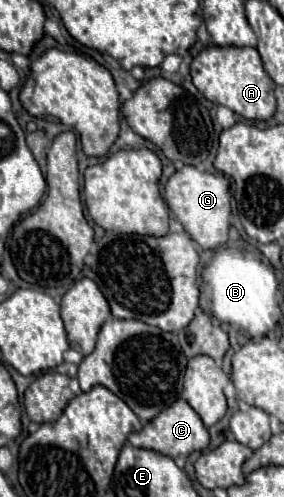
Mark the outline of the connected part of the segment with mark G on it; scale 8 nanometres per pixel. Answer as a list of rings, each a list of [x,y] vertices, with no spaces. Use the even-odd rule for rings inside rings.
[[[184,165],[166,181],[164,197],[186,233],[200,243],[202,249],[216,249],[220,243],[226,243],[230,227],[230,181],[222,173],[206,173]]]

